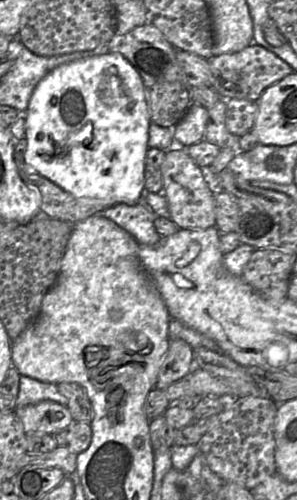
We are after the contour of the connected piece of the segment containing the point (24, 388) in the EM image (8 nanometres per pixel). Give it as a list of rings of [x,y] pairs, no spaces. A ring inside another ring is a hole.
[[[20,376],[16,408],[36,404],[43,400],[51,400],[62,406],[67,405],[67,399],[59,392],[56,384]]]

